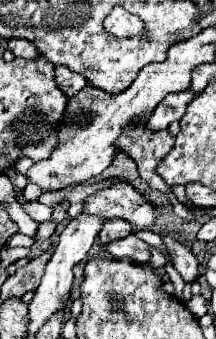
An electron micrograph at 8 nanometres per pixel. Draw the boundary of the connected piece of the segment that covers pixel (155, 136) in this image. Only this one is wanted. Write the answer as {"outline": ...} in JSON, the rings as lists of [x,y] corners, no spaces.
{"outline":[[[138,124],[138,128],[130,128],[130,132],[126,132],[126,136],[118,140],[118,148],[126,150],[138,164],[138,174],[142,176],[142,180],[146,180],[150,188],[160,192],[170,192],[170,188],[156,174],[156,168],[160,160],[172,150],[172,146],[174,138],[168,134],[168,130],[146,132],[144,124]]]}

